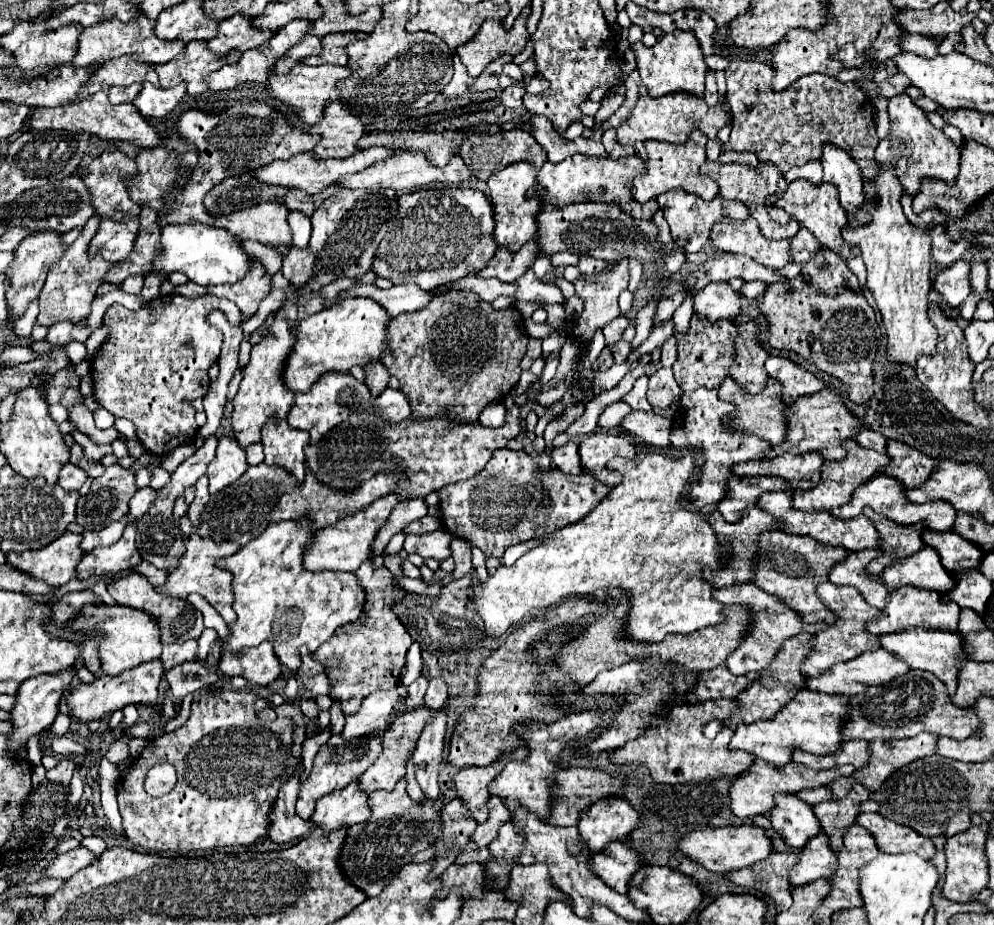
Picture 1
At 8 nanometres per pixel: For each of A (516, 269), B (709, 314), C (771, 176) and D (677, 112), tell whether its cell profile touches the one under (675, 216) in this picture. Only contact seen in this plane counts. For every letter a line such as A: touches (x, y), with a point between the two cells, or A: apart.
A: apart
B: apart
C: touches (738, 201)
D: apart

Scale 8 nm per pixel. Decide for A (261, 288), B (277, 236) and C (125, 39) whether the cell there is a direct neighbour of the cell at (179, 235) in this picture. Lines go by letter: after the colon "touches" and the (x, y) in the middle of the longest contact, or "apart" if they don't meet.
A: touches (235, 281)
B: touches (229, 230)
C: apart

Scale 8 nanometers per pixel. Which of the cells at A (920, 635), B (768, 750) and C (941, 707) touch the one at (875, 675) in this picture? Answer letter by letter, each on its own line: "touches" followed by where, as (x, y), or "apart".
A: touches (895, 656)
B: touches (825, 693)
C: touches (879, 684)

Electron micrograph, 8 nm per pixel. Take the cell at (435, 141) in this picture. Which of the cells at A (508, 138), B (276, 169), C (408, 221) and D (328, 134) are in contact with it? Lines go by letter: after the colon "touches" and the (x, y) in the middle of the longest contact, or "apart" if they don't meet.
A: touches (462, 143)
B: touches (377, 145)
C: apart
D: touches (359, 140)

